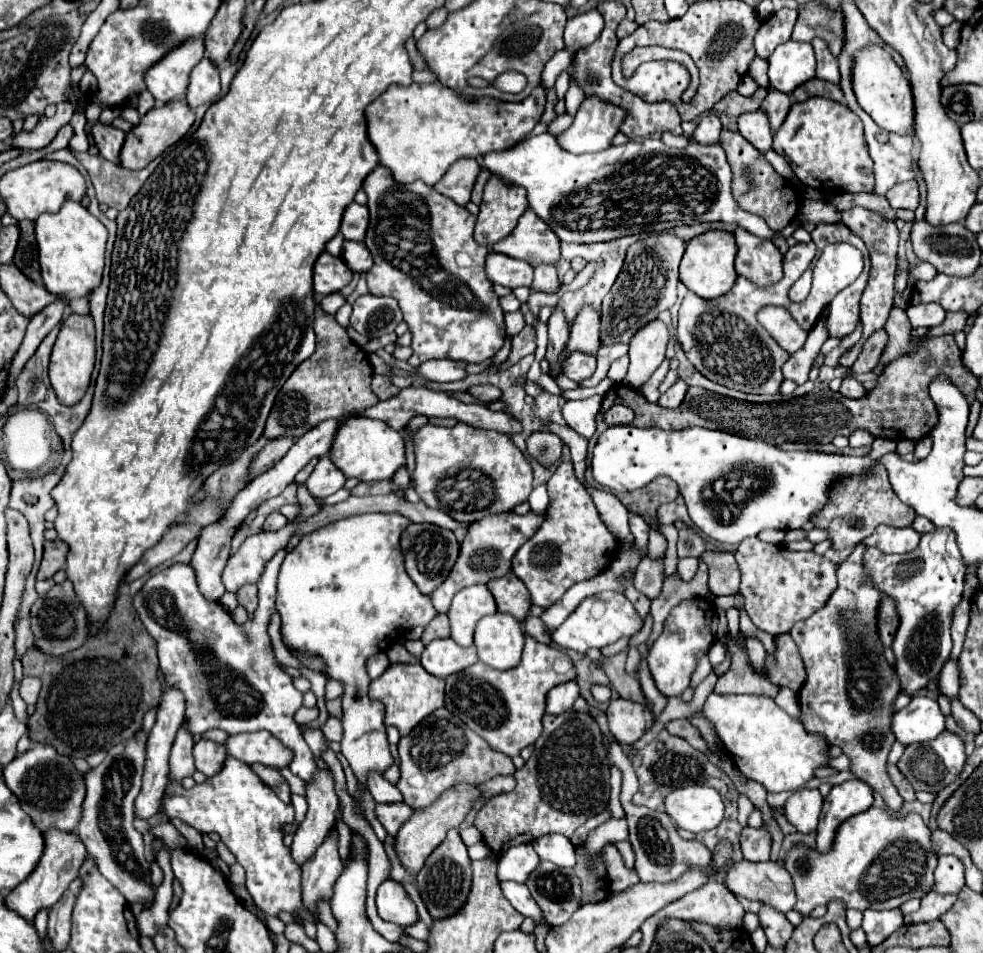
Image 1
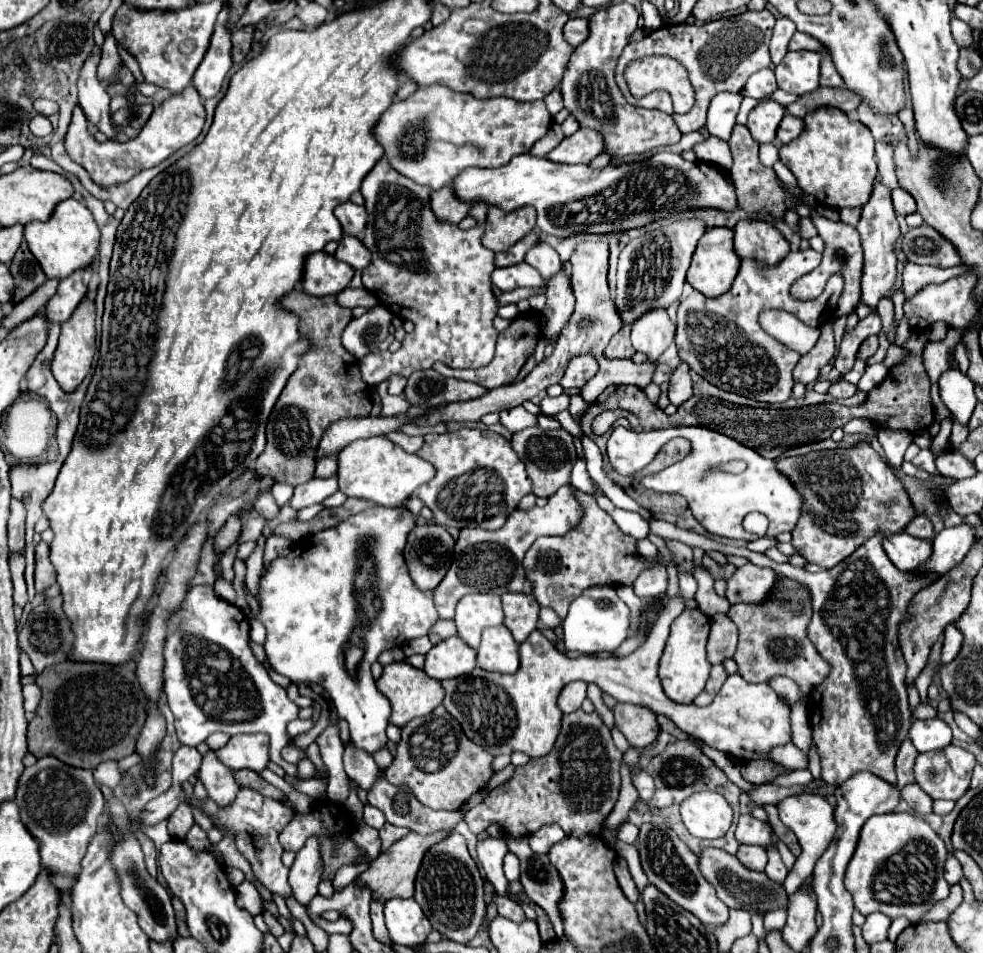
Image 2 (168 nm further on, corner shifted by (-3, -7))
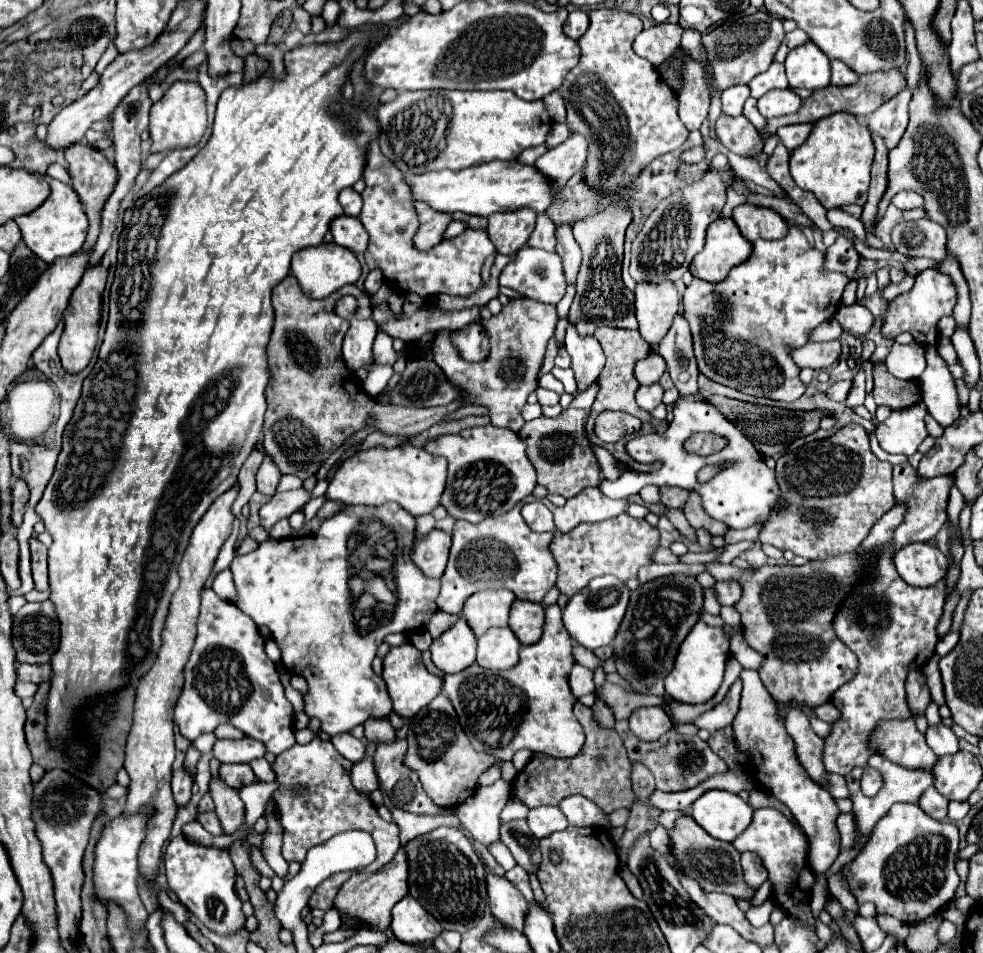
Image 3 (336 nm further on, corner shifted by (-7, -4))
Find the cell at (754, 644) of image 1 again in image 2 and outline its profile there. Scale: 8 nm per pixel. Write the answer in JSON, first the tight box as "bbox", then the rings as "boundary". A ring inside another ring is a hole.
{"bbox":[767,677,801,705],"boundary":[[[771,677],[767,683],[769,683],[769,687],[771,687],[773,691],[777,691],[779,695],[785,695],[791,705],[801,697],[797,685],[795,685],[789,677]]]}

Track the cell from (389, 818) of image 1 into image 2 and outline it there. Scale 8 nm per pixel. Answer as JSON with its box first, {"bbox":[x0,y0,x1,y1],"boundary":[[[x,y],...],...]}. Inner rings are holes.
{"bbox":[367,779,463,833],"boundary":[[[385,779],[367,793],[367,799],[373,807],[383,811],[387,823],[411,829],[415,833],[455,829],[457,821],[463,819],[459,811],[433,811],[417,803],[417,799],[409,795],[409,791],[405,791],[403,787],[393,787],[391,783],[385,783]]]}

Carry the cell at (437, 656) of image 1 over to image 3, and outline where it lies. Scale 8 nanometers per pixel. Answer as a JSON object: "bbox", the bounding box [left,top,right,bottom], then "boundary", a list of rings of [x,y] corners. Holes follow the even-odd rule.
{"bbox":[431,618,477,674],"boundary":[[[459,618],[445,634],[435,638],[431,644],[433,662],[445,674],[465,670],[469,664],[475,662],[475,652],[477,652],[477,638],[463,618]]]}

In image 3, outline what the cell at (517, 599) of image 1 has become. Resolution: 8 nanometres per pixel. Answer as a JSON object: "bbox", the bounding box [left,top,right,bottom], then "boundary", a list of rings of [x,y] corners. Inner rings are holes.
{"bbox":[509,600,545,644],"boundary":[[[515,600],[509,612],[509,628],[515,632],[521,644],[535,644],[543,634],[545,612],[537,602]]]}

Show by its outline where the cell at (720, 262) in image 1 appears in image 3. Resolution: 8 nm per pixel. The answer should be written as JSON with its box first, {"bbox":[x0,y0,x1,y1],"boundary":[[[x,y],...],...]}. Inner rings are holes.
{"bbox":[691,218,753,282],"boundary":[[[719,218],[709,226],[705,248],[693,258],[691,274],[717,282],[723,280],[729,270],[747,260],[753,252],[753,244],[743,238],[737,224],[731,218]]]}

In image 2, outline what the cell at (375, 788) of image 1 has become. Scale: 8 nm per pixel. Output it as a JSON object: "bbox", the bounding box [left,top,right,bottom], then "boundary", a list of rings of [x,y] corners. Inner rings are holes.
{"bbox":[343,745,381,791],"boundary":[[[351,745],[345,747],[343,753],[343,767],[349,779],[353,779],[361,789],[369,791],[381,777],[381,769],[375,765],[371,755],[365,755],[365,751],[353,751]]]}

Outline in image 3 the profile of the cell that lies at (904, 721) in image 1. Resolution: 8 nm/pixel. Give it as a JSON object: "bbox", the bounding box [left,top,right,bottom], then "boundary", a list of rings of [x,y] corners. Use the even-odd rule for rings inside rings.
{"bbox":[927,724,959,756],"boundary":[[[945,724],[939,726],[931,726],[927,730],[927,744],[931,746],[931,750],[937,756],[947,756],[947,754],[955,754],[959,750],[959,740],[955,736],[955,732],[951,728],[947,728]]]}

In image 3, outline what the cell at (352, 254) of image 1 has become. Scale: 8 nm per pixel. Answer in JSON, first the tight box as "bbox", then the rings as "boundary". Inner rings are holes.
{"bbox":[331,216,369,252],"boundary":[[[337,216],[331,220],[331,234],[339,246],[345,246],[353,252],[365,252],[365,244],[369,244],[369,234],[359,218],[353,216]]]}

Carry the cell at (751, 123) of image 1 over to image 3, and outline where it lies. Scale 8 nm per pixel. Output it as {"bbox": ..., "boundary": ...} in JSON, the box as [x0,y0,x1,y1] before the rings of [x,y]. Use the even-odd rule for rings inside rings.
{"bbox":[759,88,803,118],"boundary":[[[775,88],[767,92],[763,98],[759,98],[759,112],[765,118],[777,118],[785,114],[793,114],[801,108],[803,100],[791,90],[791,88]]]}

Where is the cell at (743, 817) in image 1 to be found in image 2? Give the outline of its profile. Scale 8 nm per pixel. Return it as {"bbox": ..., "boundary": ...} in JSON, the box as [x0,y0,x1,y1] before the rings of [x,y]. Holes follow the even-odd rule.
{"bbox":[735,815,771,847],"boundary":[[[741,815],[737,823],[735,839],[739,843],[767,847],[771,843],[771,827],[765,827],[765,823],[755,819],[753,815]]]}

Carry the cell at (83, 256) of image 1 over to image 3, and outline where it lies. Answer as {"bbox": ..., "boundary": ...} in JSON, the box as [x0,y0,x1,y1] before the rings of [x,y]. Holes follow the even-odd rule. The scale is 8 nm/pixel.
{"bbox":[15,174,89,264],"boundary":[[[41,174],[41,176],[51,186],[49,198],[39,208],[35,208],[33,212],[17,216],[15,222],[17,222],[17,226],[19,226],[21,234],[23,234],[23,242],[27,244],[27,248],[33,250],[37,256],[41,256],[41,260],[51,264],[55,258],[71,256],[71,254],[81,250],[81,246],[83,246],[83,242],[87,238],[89,222],[87,222],[87,216],[85,216],[85,212],[81,208],[81,202],[77,200],[77,194],[73,192],[71,186],[51,178],[47,174]]]}

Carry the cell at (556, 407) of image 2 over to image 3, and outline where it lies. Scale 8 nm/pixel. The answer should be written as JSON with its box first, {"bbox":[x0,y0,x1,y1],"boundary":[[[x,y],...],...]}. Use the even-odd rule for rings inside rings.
{"bbox":[537,388,559,406],"boundary":[[[537,388],[537,398],[539,398],[539,404],[547,404],[547,406],[553,406],[553,404],[559,404],[559,394],[557,392],[551,392],[551,390],[545,390],[545,388]]]}

